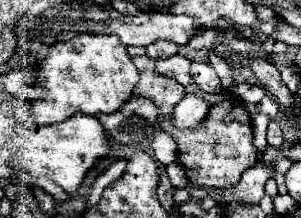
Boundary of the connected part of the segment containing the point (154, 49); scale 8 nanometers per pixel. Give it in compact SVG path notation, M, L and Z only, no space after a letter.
M158 42L158 44L150 44L146 46L146 56L148 58L154 58L154 60L164 60L164 58L170 58L178 52L178 46L176 44L170 44L170 42Z

